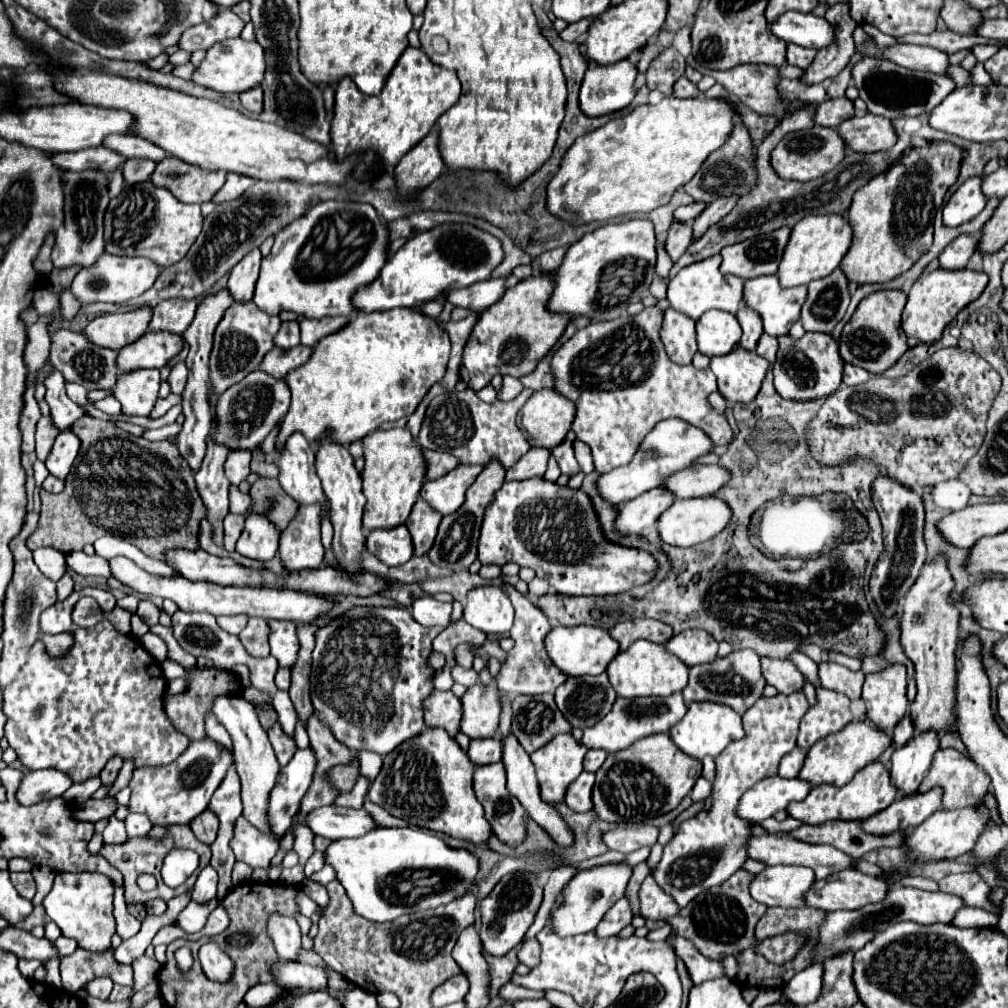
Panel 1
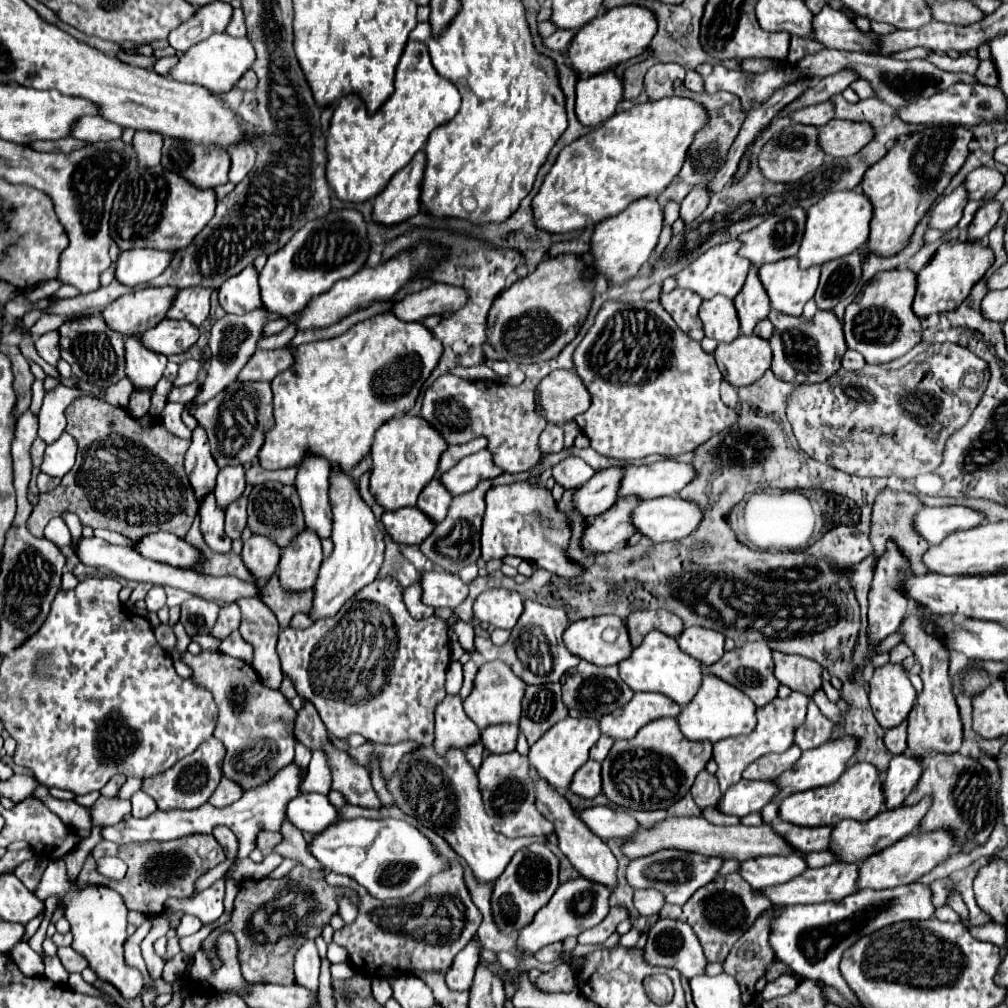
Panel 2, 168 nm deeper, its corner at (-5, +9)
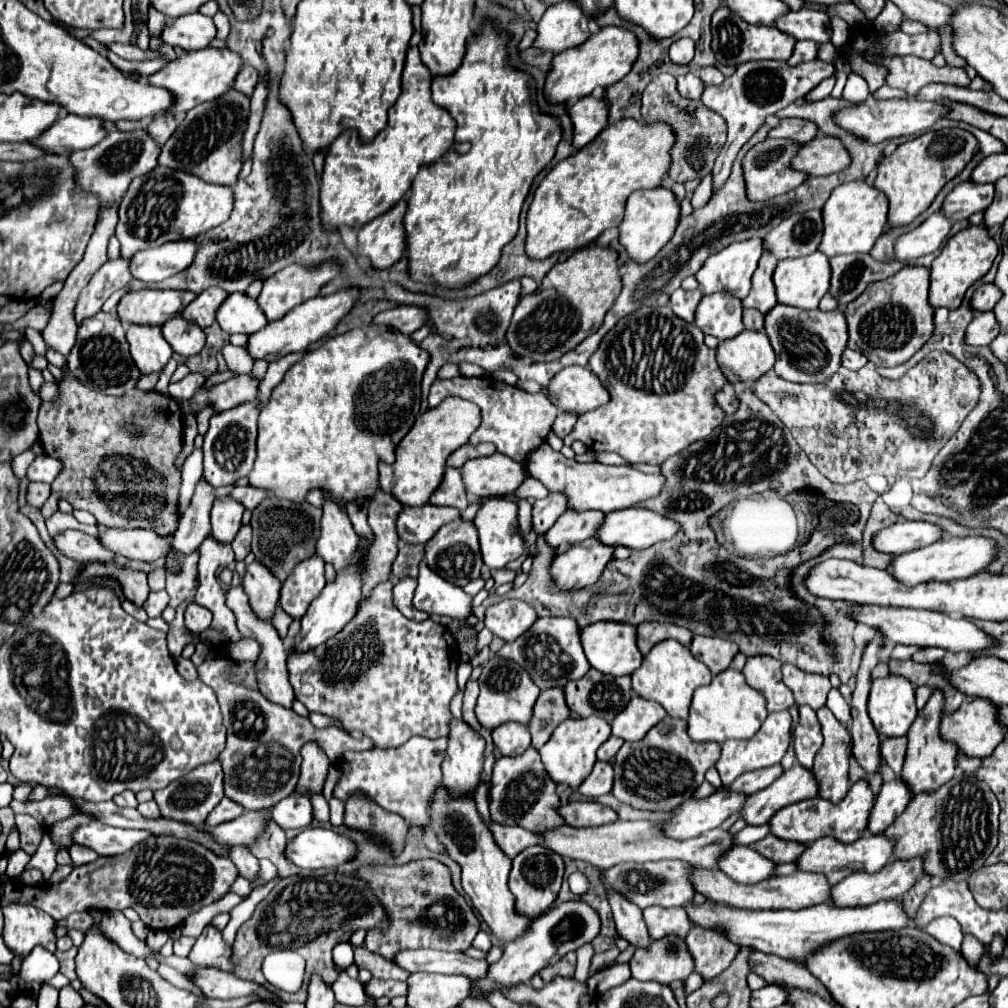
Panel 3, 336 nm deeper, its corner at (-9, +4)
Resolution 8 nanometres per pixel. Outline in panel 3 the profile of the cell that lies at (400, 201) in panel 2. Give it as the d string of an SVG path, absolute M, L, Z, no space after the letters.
M402 199L388 209L388 213L382 213L372 223L366 223L358 229L358 253L368 257L378 269L394 265L406 251L406 205L406 199Z

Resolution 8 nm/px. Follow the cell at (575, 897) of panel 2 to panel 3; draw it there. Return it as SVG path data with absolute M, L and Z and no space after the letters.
M574 899L574 901L558 903L558 907L552 907L542 917L534 919L516 941L510 941L504 947L502 959L490 965L488 977L474 983L472 995L500 989L502 985L516 985L520 981L530 981L532 975L536 975L542 967L554 965L568 951L576 951L580 945L590 943L598 933L600 933L600 915L586 901Z

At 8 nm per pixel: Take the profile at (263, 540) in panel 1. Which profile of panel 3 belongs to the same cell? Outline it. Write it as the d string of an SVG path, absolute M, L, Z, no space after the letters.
M252 561L246 567L246 575L242 579L242 589L248 595L252 611L258 617L262 617L262 619L272 617L272 613L278 605L280 587L282 587L282 583L276 581L276 577L272 577L272 573L268 573L268 569L264 569L264 565L260 565L260 561Z

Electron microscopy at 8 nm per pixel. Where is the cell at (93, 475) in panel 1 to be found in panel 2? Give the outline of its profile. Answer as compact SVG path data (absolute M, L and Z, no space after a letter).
M80 396L80 398L76 398L76 400L66 408L66 420L68 420L66 432L68 432L68 434L76 440L76 444L78 444L76 466L62 478L62 482L60 482L58 488L54 488L52 492L44 492L44 494L38 496L38 506L32 510L30 520L28 520L28 530L30 530L34 536L42 538L42 536L44 536L44 526L46 526L52 518L62 516L64 510L70 510L70 512L78 514L78 518L80 518L82 524L88 524L88 526L92 526L92 528L114 530L114 532L120 532L120 534L124 534L124 536L128 536L128 538L132 538L132 540L138 540L140 536L146 536L146 534L152 534L152 532L160 532L160 530L162 530L162 532L172 532L172 534L176 534L176 536L180 536L180 538L188 532L188 528L190 528L190 524L192 524L192 520L194 520L194 516L198 514L198 504L196 504L192 486L188 484L188 476L186 476L186 472L184 472L184 454L186 454L186 450L188 450L190 440L182 440L182 438L174 436L174 434L168 432L160 422L152 422L148 428L144 428L144 426L140 426L140 422L138 422L126 408L112 406L112 404L108 404L108 402L104 402L104 400L96 400L96 398L92 398L92 396Z

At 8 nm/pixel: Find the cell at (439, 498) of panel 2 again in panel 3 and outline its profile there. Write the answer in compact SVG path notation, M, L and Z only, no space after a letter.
M452 467L446 469L442 483L438 485L438 489L430 497L430 505L456 507L456 509L460 509L460 513L468 507L468 499L466 499L466 491L464 491L464 485L462 485L460 469L452 469Z

